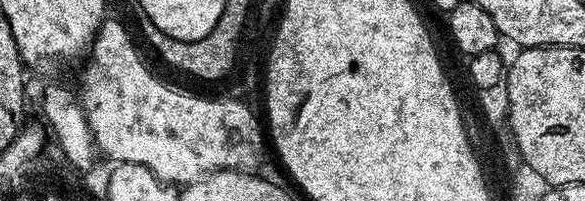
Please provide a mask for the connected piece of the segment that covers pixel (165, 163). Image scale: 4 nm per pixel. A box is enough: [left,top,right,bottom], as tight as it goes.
[77,17,265,185]

